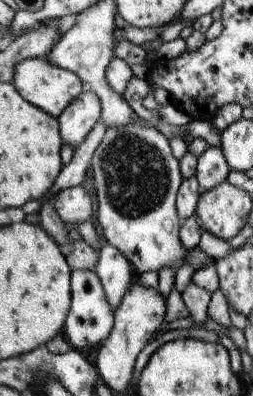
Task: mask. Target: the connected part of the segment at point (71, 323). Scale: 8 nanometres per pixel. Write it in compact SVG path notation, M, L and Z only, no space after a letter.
M72 270L69 273L70 303L63 336L71 349L86 354L94 344L102 344L113 324L113 309L108 305L102 284L94 271Z

